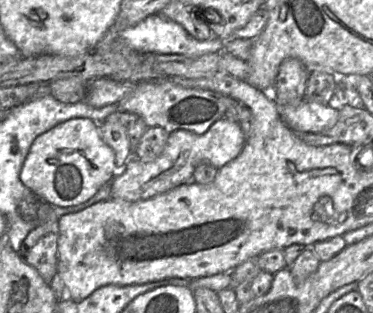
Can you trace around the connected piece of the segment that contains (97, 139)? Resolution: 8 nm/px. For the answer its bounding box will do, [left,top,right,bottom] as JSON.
[21,118,117,207]

